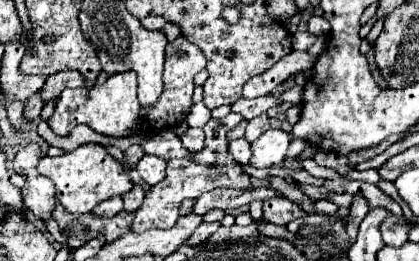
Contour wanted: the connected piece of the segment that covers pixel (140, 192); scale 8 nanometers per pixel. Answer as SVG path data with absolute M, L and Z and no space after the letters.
M134 184L134 188L122 196L124 198L124 208L126 210L138 210L138 206L144 200L144 188L140 184Z

